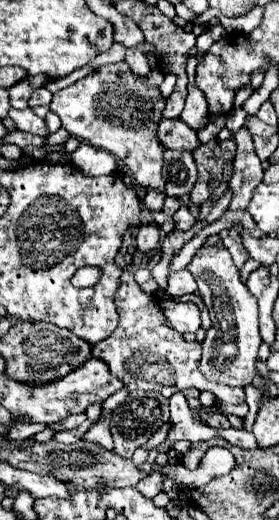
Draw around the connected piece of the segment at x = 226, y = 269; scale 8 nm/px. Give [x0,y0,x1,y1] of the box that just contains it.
[187,245,261,387]

